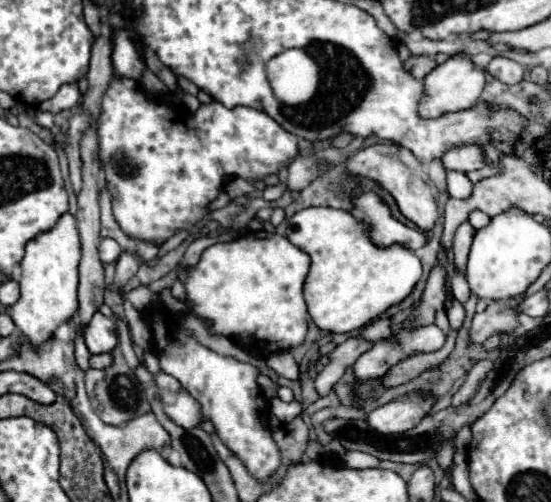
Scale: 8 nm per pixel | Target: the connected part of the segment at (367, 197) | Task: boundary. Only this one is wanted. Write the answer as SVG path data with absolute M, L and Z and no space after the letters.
M363 191L361 195L355 195L355 209L353 213L359 215L367 225L373 243L379 247L401 243L409 249L419 249L427 243L427 235L419 229L407 227L393 219L389 207L371 191Z

